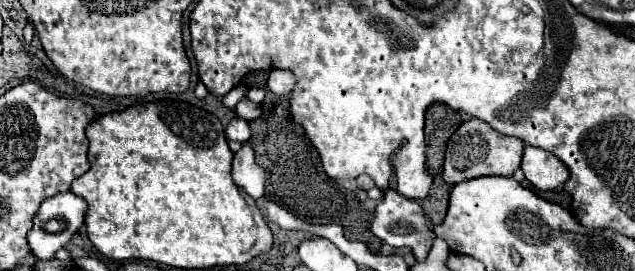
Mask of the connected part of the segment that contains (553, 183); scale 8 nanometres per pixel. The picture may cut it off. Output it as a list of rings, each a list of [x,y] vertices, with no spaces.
[[[535,146],[525,148],[521,170],[525,172],[525,178],[539,190],[555,190],[569,180],[567,166],[551,152]]]

